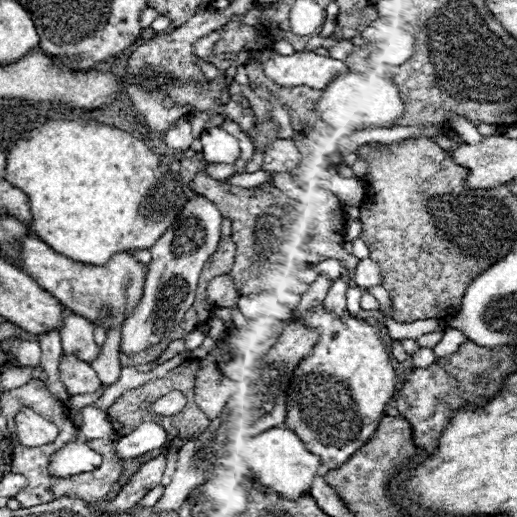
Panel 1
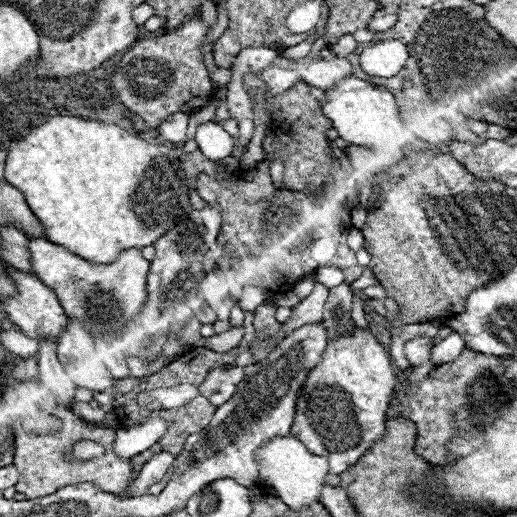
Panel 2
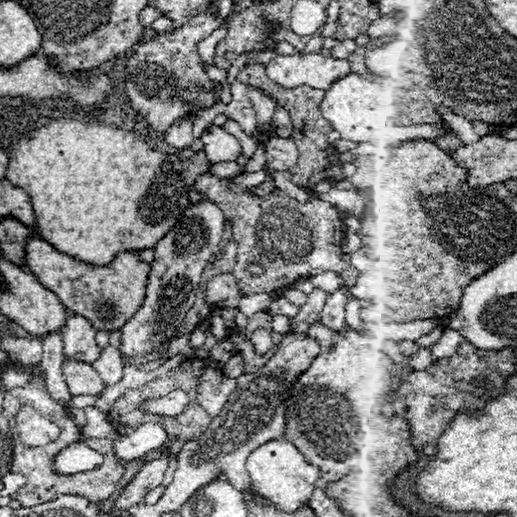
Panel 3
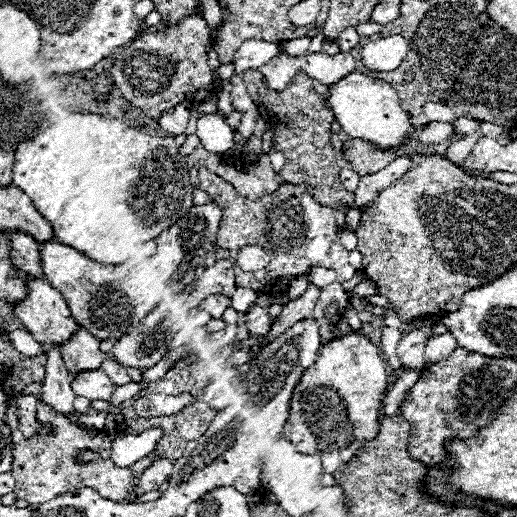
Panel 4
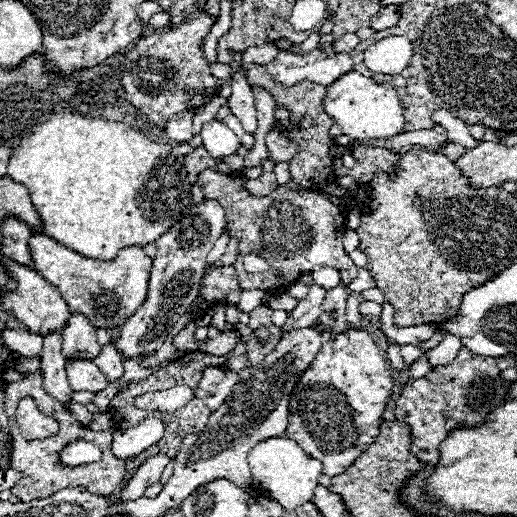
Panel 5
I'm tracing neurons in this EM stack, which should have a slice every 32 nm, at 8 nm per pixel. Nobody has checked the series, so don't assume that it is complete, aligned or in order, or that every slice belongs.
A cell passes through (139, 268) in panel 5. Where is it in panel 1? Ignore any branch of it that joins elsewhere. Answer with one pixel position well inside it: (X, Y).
(105, 294)

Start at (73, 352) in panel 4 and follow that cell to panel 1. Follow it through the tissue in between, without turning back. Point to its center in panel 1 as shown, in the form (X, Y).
(77, 336)

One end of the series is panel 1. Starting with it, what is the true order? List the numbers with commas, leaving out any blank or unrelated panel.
1, 3, 5, 2, 4

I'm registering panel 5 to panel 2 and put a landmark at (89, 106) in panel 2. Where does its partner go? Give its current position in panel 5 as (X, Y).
(93, 104)

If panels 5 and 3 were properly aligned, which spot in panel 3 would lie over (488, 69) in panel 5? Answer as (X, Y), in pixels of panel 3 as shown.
(488, 64)

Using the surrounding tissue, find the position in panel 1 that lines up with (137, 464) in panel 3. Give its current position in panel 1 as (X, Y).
(135, 465)

